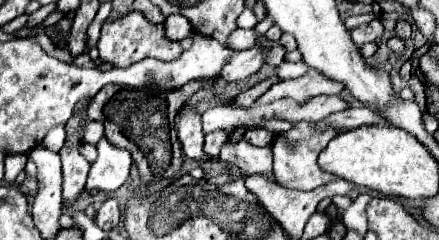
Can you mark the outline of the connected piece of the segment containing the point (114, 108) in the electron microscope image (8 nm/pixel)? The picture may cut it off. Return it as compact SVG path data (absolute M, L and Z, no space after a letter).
M190 80L178 90L154 90L154 88L126 88L118 84L104 86L88 104L88 120L98 120L106 128L106 140L116 148L126 148L132 154L140 172L140 182L150 184L160 170L182 170L184 154L174 130L174 116L178 108L198 90L204 88L202 80Z

